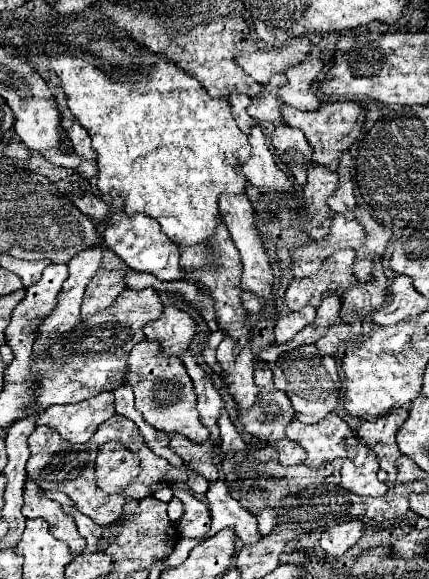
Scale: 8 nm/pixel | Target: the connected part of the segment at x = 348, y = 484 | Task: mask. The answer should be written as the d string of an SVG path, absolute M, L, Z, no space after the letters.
M371 456L371 460L365 462L363 466L343 462L341 486L359 496L383 496L387 492L387 486L377 480L377 470L379 462L375 456Z

